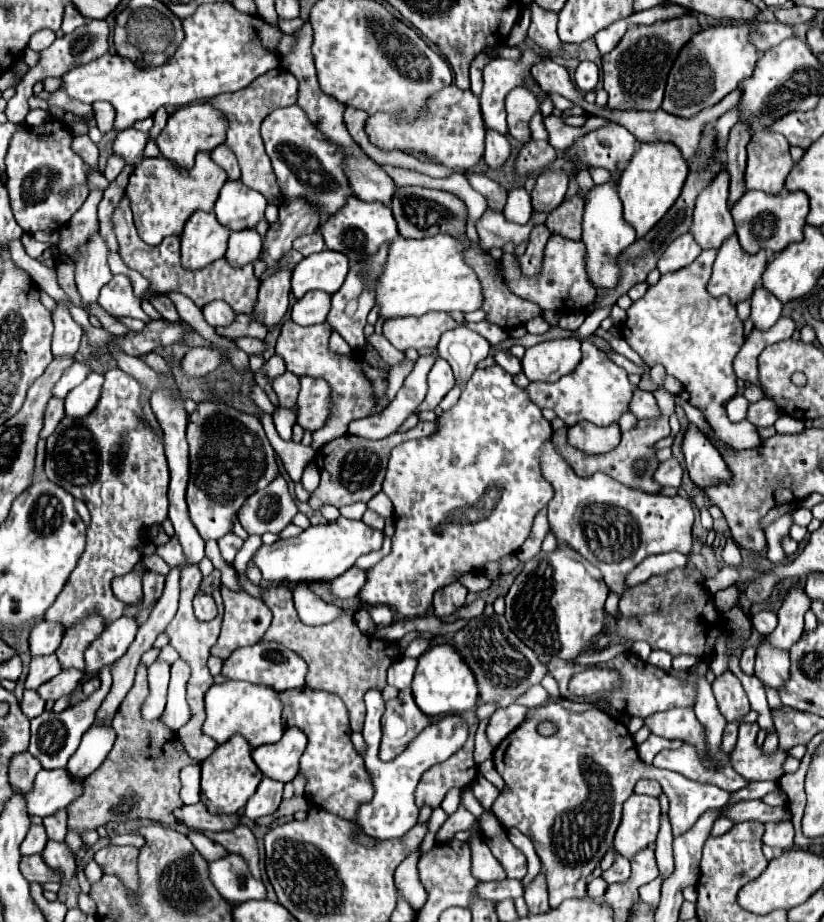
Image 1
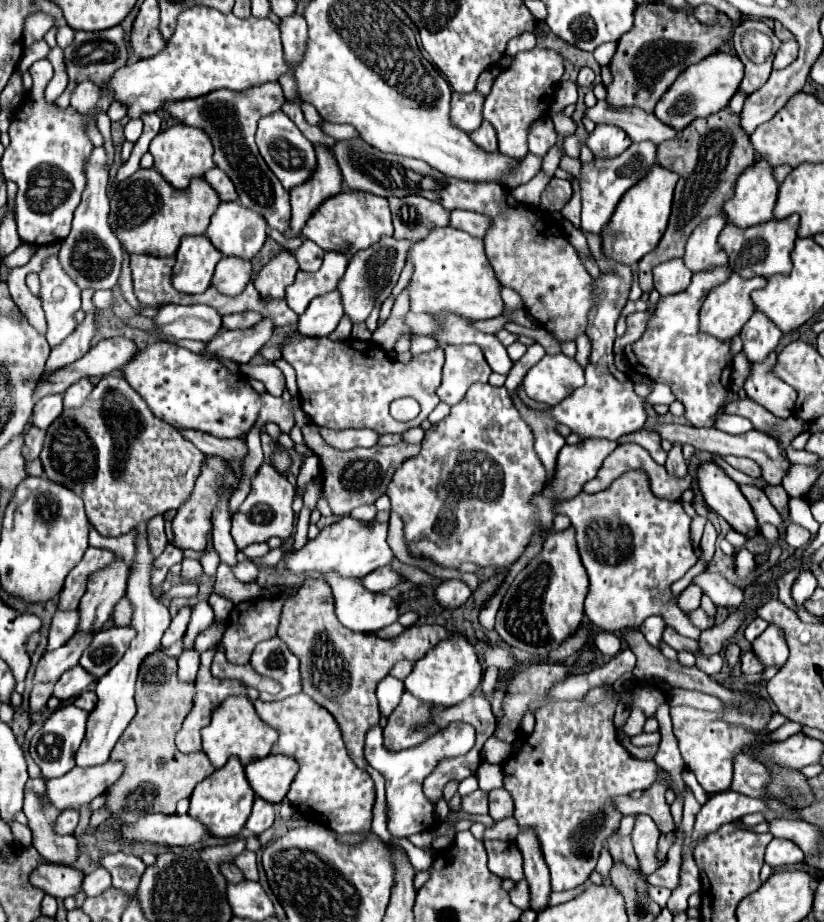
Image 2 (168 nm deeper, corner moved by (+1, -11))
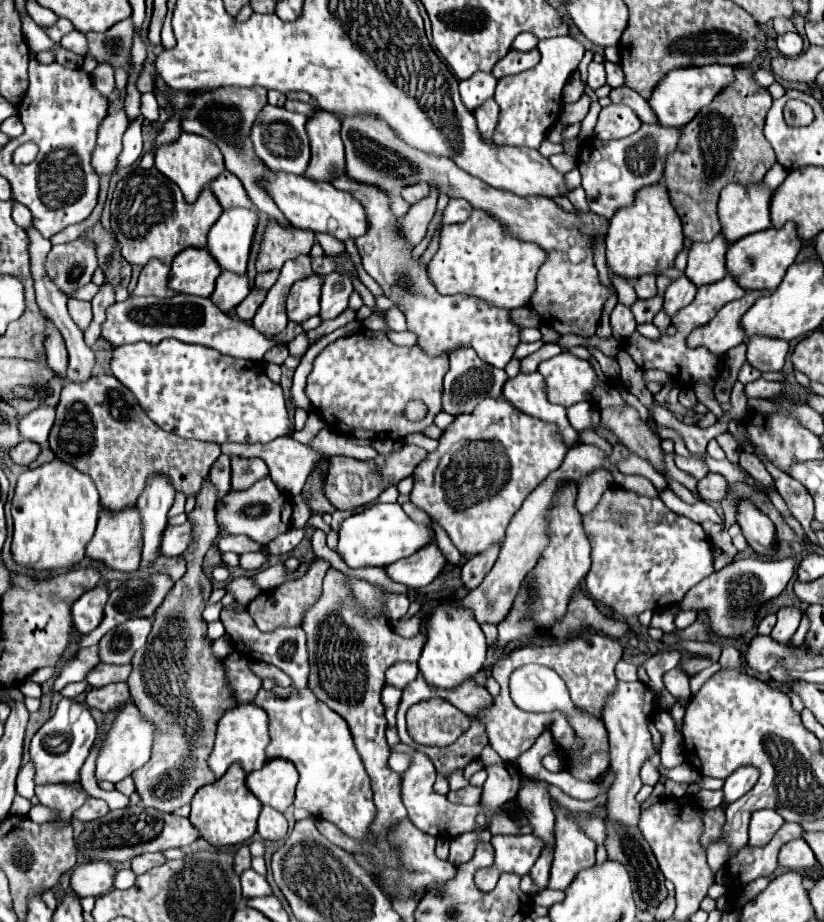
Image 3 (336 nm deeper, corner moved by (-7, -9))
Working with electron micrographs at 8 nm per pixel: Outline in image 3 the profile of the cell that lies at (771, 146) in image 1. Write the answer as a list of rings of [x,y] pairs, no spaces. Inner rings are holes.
[[[728,184],[720,192],[718,218],[722,224],[722,236],[728,244],[770,228],[770,198],[772,192],[762,184],[740,186]]]

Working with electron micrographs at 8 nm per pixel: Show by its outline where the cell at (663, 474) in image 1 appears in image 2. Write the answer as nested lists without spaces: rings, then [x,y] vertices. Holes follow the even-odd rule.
[[[674,444],[672,446],[672,450],[668,452],[668,460],[666,460],[664,466],[666,466],[666,470],[668,470],[670,476],[684,478],[684,472],[688,472],[688,470],[686,470],[686,460],[682,456],[682,444]]]

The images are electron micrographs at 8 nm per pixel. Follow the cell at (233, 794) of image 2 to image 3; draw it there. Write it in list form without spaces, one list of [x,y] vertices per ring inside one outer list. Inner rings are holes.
[[[232,764],[222,778],[196,792],[196,796],[192,798],[190,822],[192,826],[196,826],[196,830],[208,844],[216,848],[234,846],[246,842],[256,832],[256,820],[260,810],[262,804],[246,786],[246,772],[238,764]]]

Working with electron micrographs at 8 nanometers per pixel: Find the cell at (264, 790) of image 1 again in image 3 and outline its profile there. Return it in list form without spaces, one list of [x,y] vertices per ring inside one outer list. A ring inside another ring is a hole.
[[[264,806],[262,812],[260,812],[260,818],[258,818],[258,834],[260,838],[266,842],[276,842],[276,840],[282,840],[288,832],[288,822],[284,818],[284,814],[280,814],[278,810],[274,808],[268,808]]]

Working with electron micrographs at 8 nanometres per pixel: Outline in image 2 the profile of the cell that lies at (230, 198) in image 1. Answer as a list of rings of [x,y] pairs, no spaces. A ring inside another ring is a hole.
[[[234,200],[218,204],[206,236],[222,256],[254,258],[266,240],[266,228],[264,216]]]

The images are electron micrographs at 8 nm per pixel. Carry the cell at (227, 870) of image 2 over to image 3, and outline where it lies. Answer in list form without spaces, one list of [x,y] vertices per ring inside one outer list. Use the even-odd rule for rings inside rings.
[[[252,868],[246,870],[246,872],[240,876],[240,880],[242,880],[242,896],[244,896],[246,900],[248,900],[248,898],[258,898],[258,896],[268,896],[268,894],[272,894],[272,888],[270,888],[270,884],[266,882],[266,878],[260,876],[260,874],[256,874]]]

